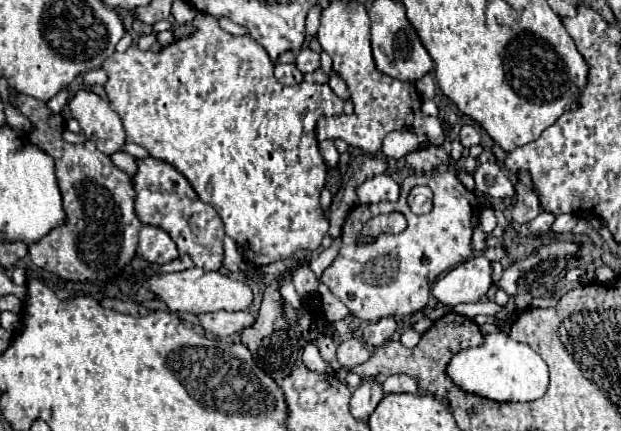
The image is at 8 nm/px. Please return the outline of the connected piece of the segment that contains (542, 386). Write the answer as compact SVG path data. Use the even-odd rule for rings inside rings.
M505 332L485 334L481 348L461 350L451 358L447 372L451 380L465 392L473 392L497 402L529 402L547 392L549 372L543 358L527 344L511 340Z

